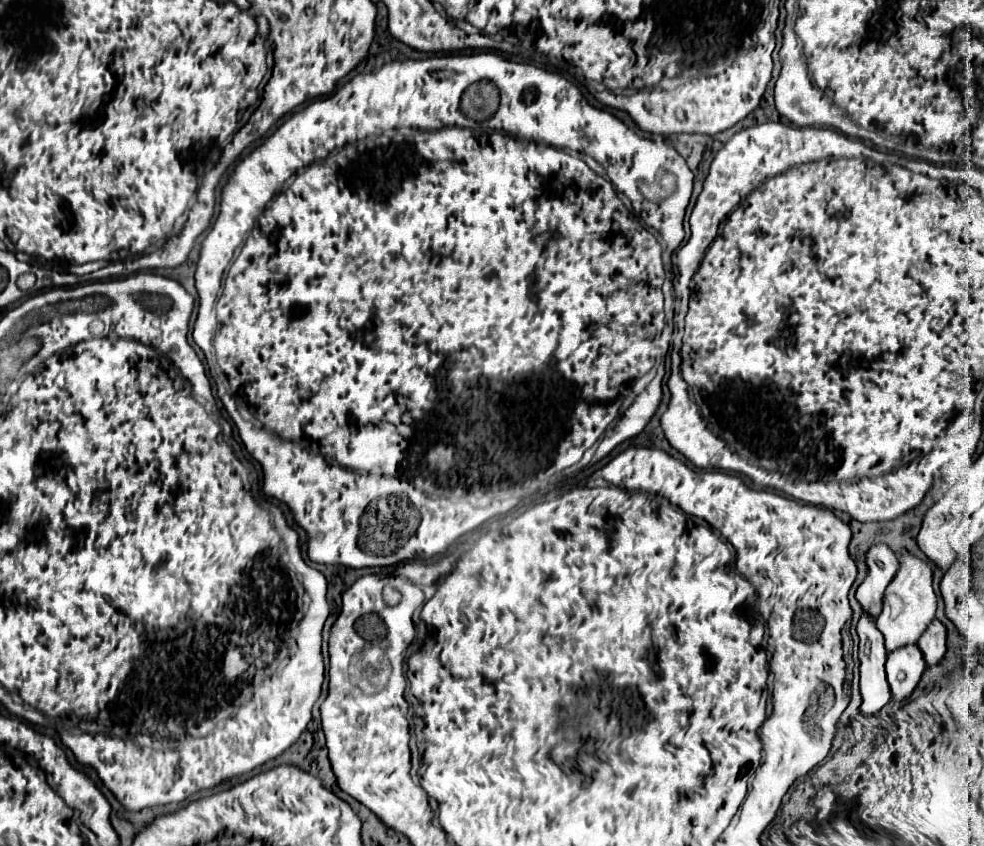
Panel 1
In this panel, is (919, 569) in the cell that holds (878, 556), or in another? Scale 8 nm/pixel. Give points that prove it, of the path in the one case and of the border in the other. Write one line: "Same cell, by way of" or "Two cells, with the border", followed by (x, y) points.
Two cells, with the border (876, 621), (883, 611), (884, 595), (887, 586), (899, 571), (900, 560)

